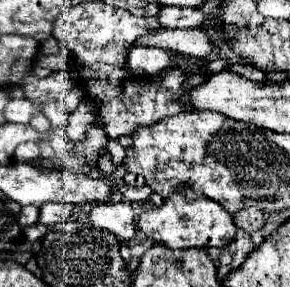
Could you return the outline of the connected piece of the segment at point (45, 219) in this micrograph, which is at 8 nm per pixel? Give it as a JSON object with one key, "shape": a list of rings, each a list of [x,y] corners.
{"shape":[[[49,201],[49,203],[43,203],[39,207],[39,223],[43,225],[55,225],[55,223],[61,223],[65,221],[67,217],[71,217],[71,211],[65,203],[57,203],[57,201]]]}

